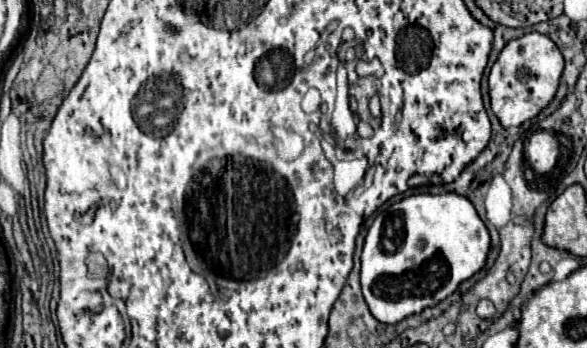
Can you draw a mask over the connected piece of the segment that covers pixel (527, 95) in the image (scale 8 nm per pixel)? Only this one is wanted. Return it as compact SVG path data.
M530 32L524 36L510 40L502 48L498 60L490 70L492 112L496 114L496 118L504 128L522 124L522 108L526 108L526 120L530 120L544 106L548 106L548 102L554 98L558 90L560 74L564 70L564 58L548 36L540 32Z

